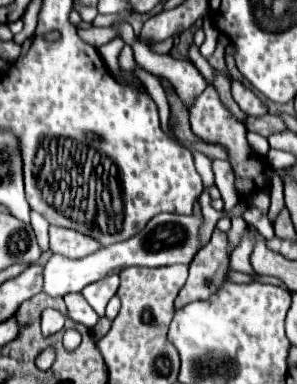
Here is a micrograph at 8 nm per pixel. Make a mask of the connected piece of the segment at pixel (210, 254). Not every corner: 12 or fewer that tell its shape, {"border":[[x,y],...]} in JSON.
{"border":[[214,228],[190,264],[176,308],[216,294],[230,272],[228,234]]}

